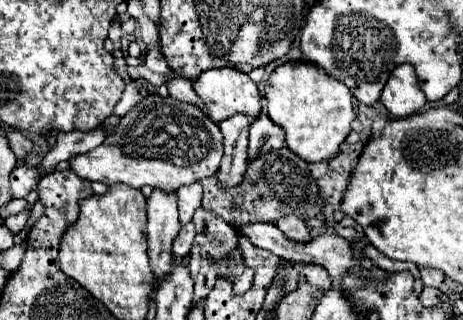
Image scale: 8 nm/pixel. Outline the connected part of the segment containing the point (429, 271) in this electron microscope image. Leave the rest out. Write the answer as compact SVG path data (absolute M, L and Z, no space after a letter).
M422 267L422 269L420 269L420 275L422 275L424 285L436 287L436 289L438 289L438 287L442 285L442 281L444 281L444 273L438 271L438 269L432 269L432 267Z

